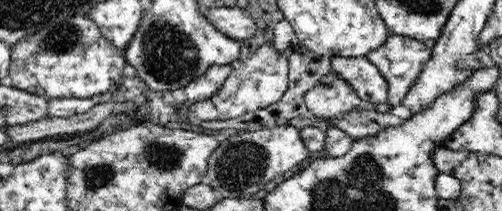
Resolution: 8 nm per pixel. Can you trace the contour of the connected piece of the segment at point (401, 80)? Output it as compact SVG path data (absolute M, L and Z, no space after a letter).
M392 33L386 38L385 44L380 49L374 49L374 52L368 53L365 59L375 65L377 70L382 73L385 81L387 81L387 103L390 104L390 107L398 107L404 96L411 90L413 83L418 79L426 62L430 59L432 49L429 42Z

